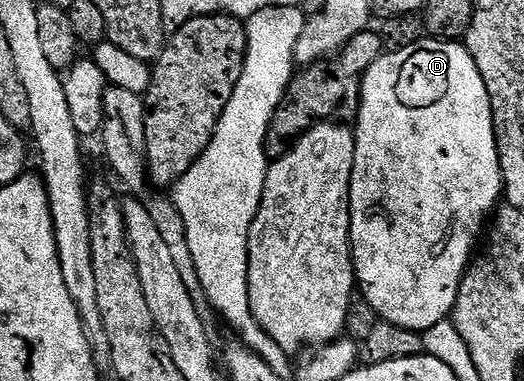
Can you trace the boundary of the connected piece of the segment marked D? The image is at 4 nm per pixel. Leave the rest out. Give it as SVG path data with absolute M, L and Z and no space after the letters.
M425 37L425 42L416 42L413 46L404 46L401 50L385 52L366 72L362 92L360 93L360 112L354 119L356 147L354 148L354 172L350 180L350 212L352 223L352 263L356 265L356 280L363 301L374 308L377 319L417 332L434 328L434 324L445 321L456 307L460 285L468 271L468 263L474 257L472 249L476 246L476 237L483 235L486 223L493 217L502 198L504 177L500 171L498 148L494 120L490 108L490 96L486 84L478 72L478 64L470 56L467 45L456 40L437 40Z

